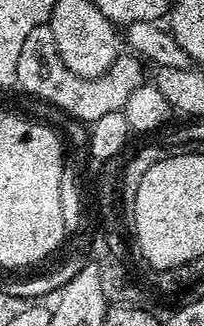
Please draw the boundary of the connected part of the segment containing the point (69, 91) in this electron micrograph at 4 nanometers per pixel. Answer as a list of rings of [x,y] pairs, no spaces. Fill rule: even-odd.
[[[39,25],[30,31],[30,35],[26,35],[26,43],[22,43],[22,55],[18,55],[16,68],[16,85],[54,107],[61,108],[69,116],[83,123],[91,123],[102,119],[102,115],[121,112],[126,99],[130,99],[130,91],[145,84],[145,62],[135,55],[127,56],[117,57],[108,72],[98,78],[80,78],[68,70],[59,57],[50,25]]]

